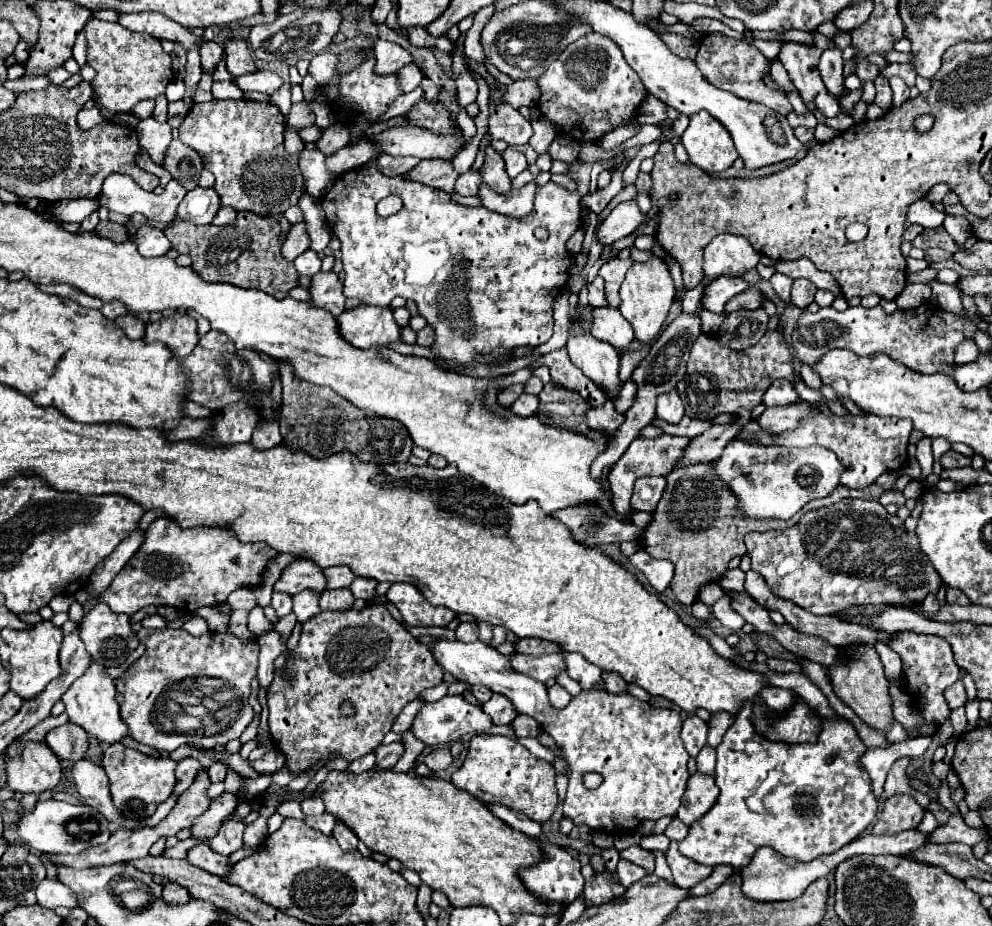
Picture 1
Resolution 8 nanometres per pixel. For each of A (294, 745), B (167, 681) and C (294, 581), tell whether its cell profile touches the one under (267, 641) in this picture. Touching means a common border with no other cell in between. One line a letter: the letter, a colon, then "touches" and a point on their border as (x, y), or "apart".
A: touches (272, 681)
B: touches (257, 657)
C: apart

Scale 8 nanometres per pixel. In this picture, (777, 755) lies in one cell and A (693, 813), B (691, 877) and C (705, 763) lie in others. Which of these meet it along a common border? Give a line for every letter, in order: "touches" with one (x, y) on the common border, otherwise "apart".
A: touches (714, 802)
B: touches (692, 859)
C: touches (716, 761)

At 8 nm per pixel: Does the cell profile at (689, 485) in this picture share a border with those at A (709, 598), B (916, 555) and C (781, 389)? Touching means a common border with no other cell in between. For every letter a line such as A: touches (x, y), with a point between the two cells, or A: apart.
A: touches (702, 586)
B: touches (756, 531)
C: apart

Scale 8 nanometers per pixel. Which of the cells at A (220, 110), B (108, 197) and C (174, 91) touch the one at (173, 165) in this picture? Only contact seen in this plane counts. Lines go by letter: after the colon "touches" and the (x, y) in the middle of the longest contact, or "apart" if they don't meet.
A: touches (194, 151)
B: touches (180, 184)
C: apart

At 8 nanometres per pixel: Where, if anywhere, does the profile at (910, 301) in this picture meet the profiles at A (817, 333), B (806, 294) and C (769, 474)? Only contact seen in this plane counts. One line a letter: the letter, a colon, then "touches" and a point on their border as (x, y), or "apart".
A: touches (913, 307)
B: apart
C: apart

